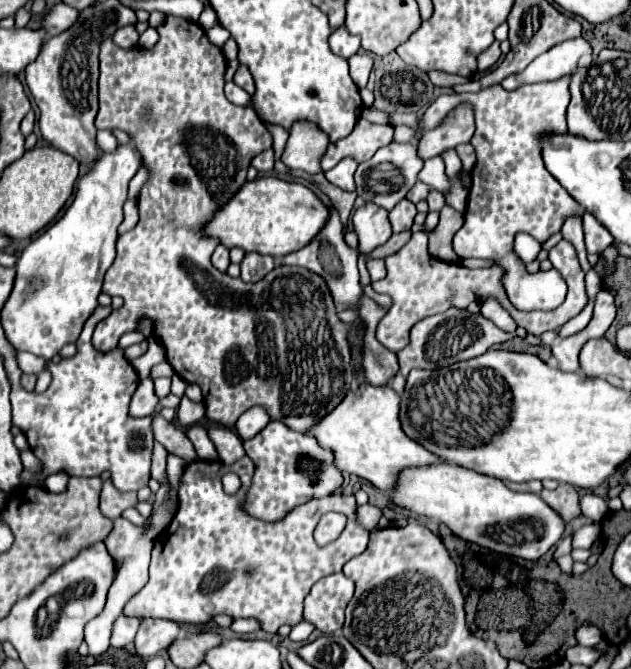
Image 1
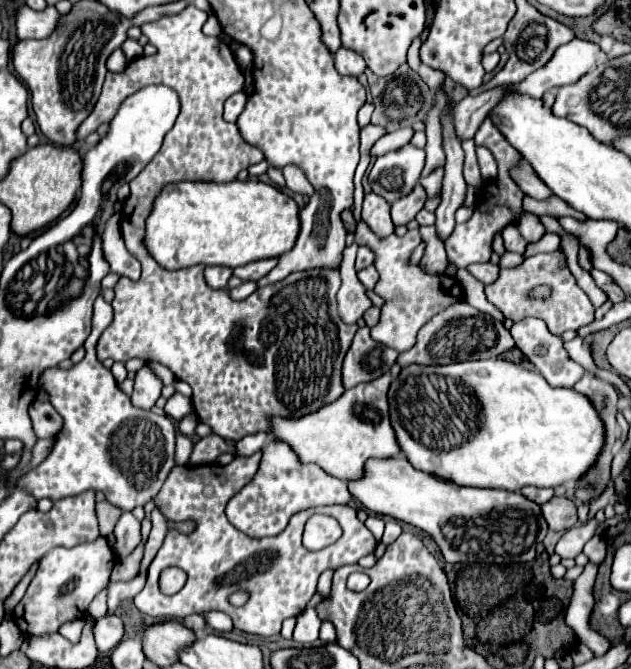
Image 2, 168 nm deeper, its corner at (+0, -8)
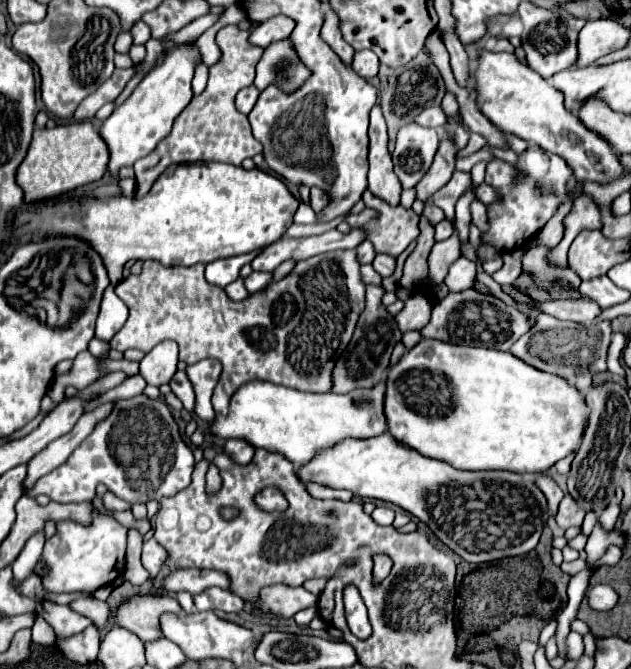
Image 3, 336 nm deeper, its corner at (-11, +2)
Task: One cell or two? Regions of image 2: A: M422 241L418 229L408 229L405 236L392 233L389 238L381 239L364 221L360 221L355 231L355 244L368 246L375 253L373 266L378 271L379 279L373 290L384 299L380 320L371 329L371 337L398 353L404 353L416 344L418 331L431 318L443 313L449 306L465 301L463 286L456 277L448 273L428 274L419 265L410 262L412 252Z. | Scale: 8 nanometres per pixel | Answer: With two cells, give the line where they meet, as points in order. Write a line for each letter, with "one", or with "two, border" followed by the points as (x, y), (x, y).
A: one

